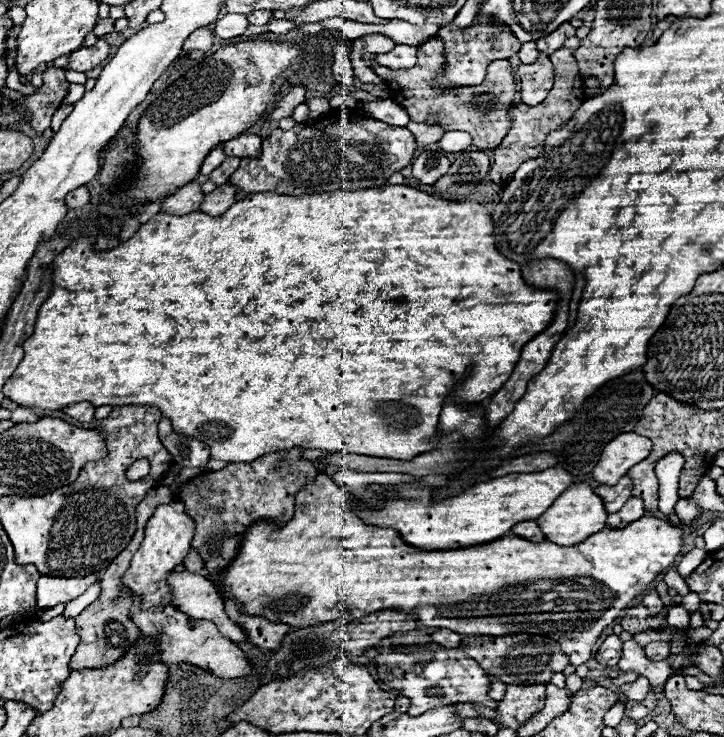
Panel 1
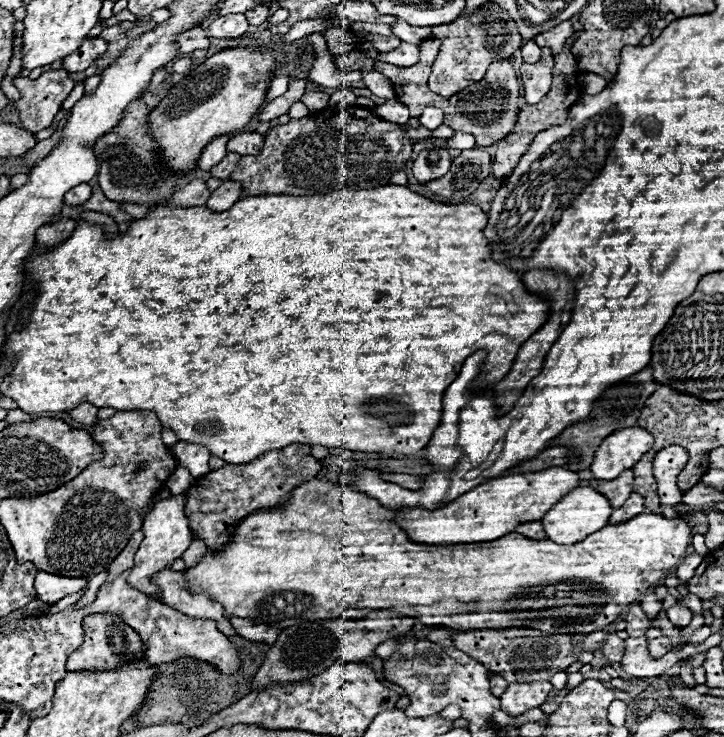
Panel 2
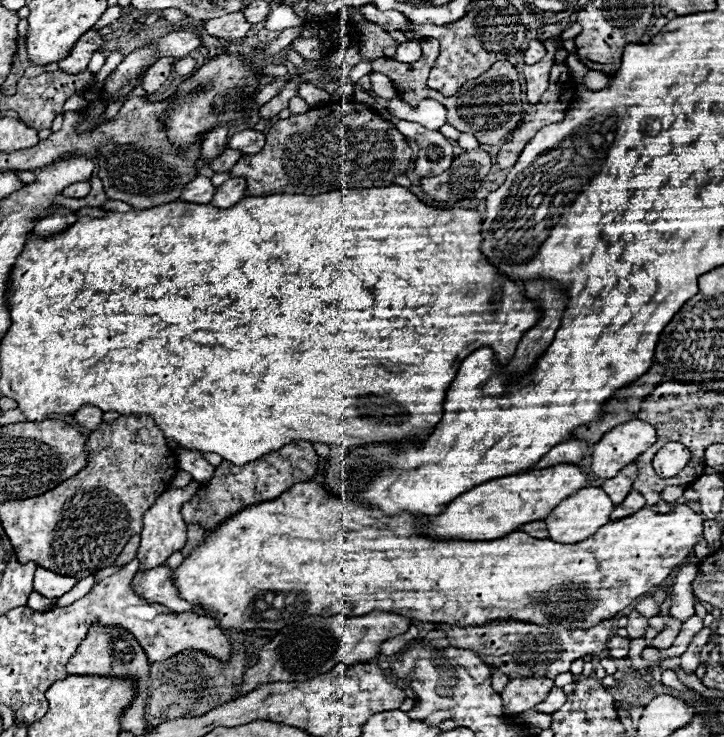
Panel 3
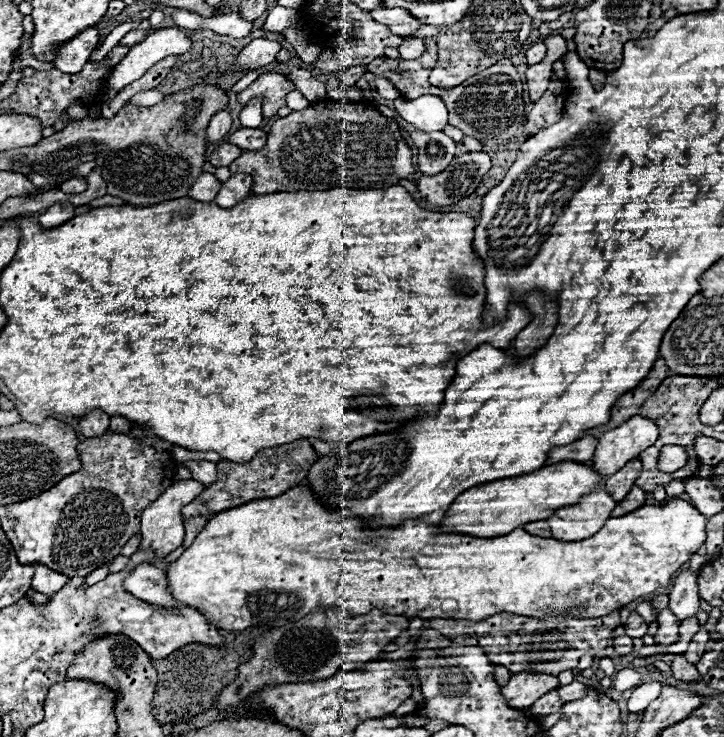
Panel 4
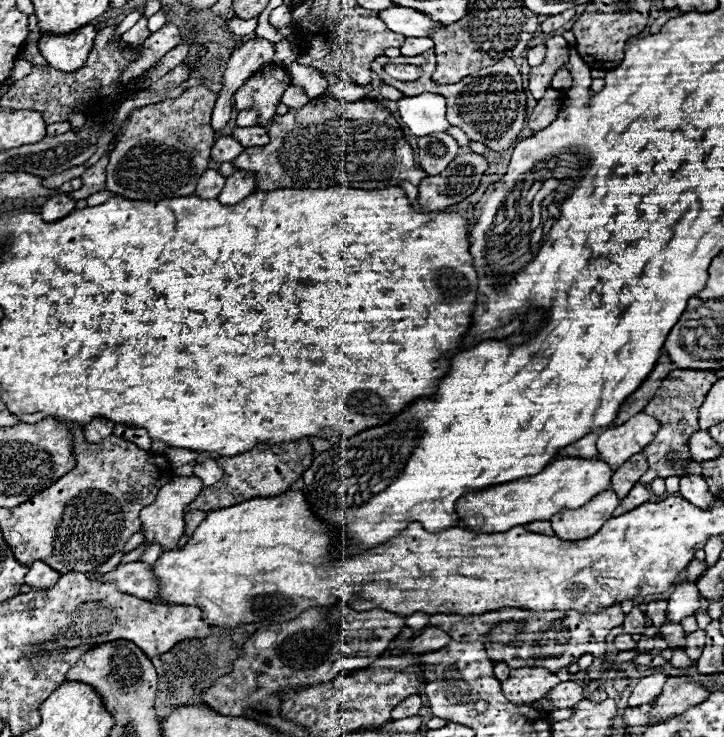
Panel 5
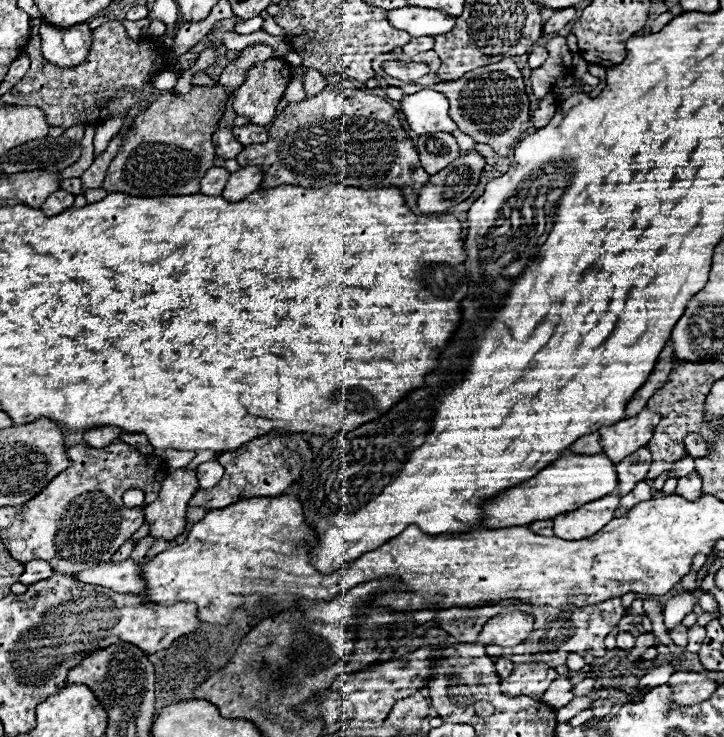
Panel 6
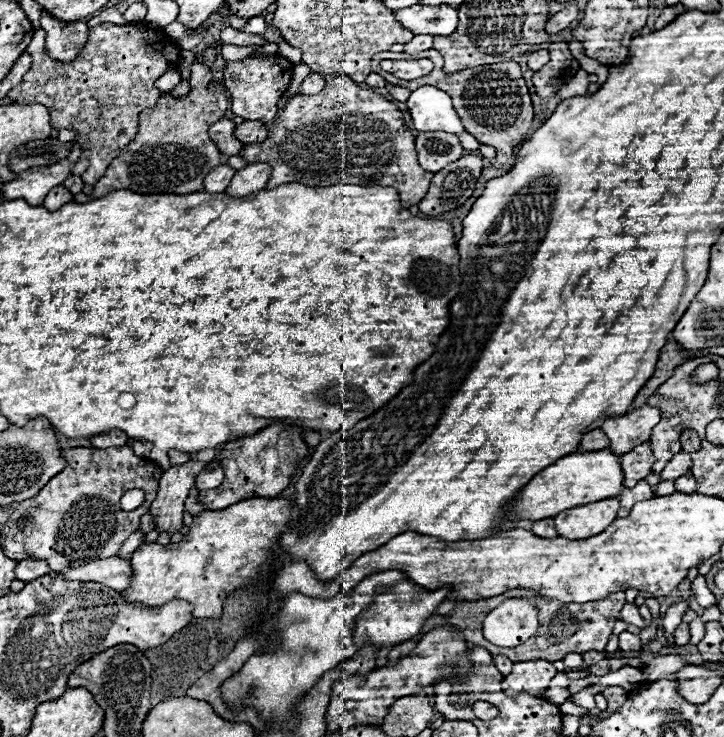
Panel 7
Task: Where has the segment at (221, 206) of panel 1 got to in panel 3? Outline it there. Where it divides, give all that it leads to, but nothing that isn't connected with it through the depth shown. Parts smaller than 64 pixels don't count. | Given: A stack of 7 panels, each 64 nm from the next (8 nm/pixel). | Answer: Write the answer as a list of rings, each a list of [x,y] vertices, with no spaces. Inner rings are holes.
[[[230,178],[230,180],[226,180],[222,186],[216,188],[214,198],[210,200],[210,204],[216,206],[216,208],[230,208],[230,206],[234,206],[238,200],[244,198],[244,190],[246,190],[244,178]]]

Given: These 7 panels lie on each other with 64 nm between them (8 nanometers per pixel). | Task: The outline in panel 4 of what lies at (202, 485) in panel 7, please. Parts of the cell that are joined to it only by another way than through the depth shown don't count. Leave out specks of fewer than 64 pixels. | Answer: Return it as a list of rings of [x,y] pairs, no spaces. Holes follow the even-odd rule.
[[[188,460],[182,462],[182,466],[186,466],[192,472],[192,478],[198,482],[214,482],[216,480],[216,464],[214,462],[206,462],[206,460]]]

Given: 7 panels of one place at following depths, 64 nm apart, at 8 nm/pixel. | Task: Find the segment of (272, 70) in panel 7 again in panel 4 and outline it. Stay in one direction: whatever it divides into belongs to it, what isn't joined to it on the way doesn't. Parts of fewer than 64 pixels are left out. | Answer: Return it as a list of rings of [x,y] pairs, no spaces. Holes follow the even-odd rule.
[[[262,74],[258,76],[246,90],[238,92],[238,100],[240,104],[248,104],[254,96],[264,96],[264,104],[262,104],[262,112],[264,118],[272,118],[282,106],[286,106],[286,96],[288,92],[294,90],[294,84],[280,76],[280,74]]]

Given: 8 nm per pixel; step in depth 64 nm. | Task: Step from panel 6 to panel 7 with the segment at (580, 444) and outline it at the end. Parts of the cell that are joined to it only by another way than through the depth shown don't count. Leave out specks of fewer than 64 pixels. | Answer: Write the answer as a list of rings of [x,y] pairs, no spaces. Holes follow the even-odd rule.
[[[600,428],[584,434],[584,438],[578,444],[580,452],[594,452],[594,450],[604,450],[604,448],[608,448],[608,438],[602,434]]]

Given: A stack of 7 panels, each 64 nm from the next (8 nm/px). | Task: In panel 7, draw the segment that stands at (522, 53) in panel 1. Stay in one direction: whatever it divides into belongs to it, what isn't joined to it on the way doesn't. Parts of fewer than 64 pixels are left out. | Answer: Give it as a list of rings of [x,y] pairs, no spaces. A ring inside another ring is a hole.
[[[536,50],[536,52],[532,52],[532,54],[528,56],[528,68],[530,68],[532,72],[540,70],[546,62],[548,62],[548,50]]]

